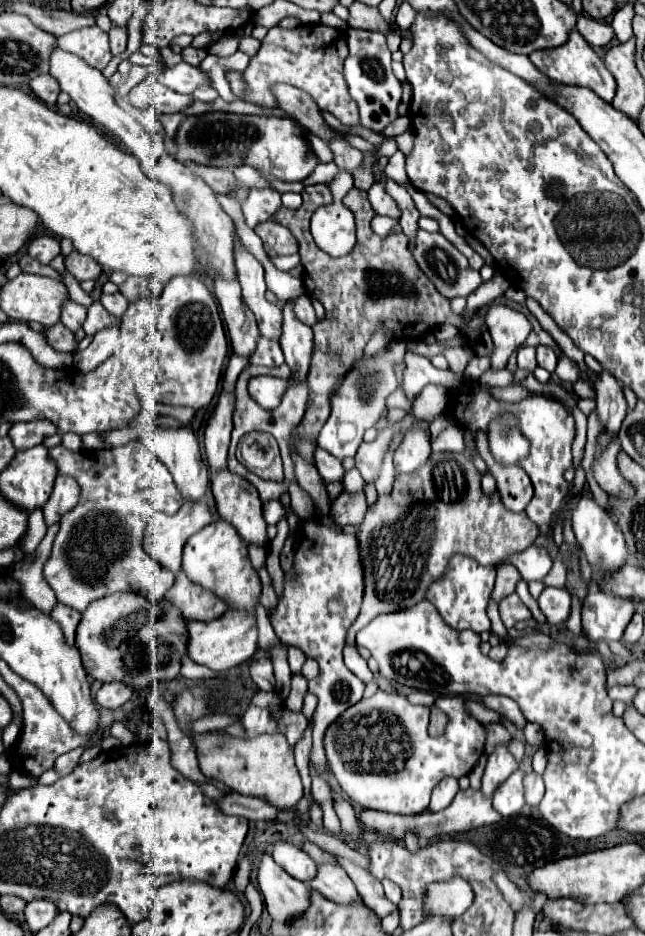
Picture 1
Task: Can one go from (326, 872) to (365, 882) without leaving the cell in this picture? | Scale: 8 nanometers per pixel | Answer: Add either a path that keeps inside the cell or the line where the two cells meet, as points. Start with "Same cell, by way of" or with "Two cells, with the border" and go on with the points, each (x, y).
Two cells, with the border (336, 864), (339, 864), (347, 872), (347, 875), (351, 878), (351, 881), (355, 884), (358, 894), (360, 895), (360, 900)

